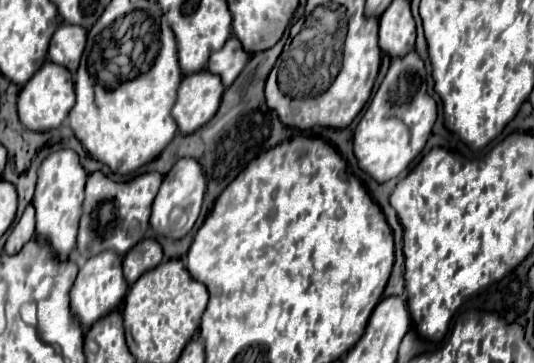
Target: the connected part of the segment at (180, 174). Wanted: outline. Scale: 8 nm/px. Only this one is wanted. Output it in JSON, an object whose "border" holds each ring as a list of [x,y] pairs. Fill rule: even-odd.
{"border":[[[182,157],[174,163],[174,167],[166,173],[160,191],[154,199],[152,205],[152,215],[150,215],[150,227],[168,239],[182,239],[192,225],[196,223],[202,207],[202,197],[206,191],[206,179],[202,173],[202,167],[196,159],[192,157]]]}

